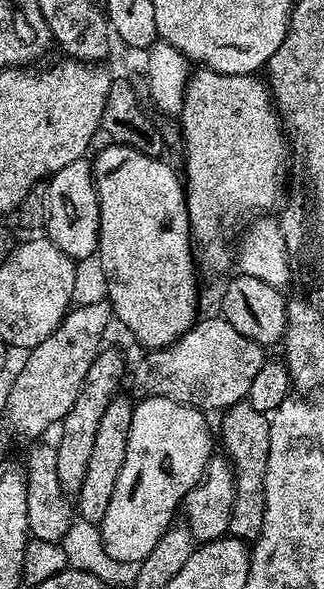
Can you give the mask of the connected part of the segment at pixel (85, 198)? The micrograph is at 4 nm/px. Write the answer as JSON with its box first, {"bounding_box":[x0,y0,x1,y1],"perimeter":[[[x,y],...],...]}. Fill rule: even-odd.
{"bounding_box":[45,157,99,260],"perimeter":[[[86,157],[65,164],[47,182],[49,188],[49,216],[45,227],[46,237],[61,252],[82,260],[99,249],[99,197],[95,187],[93,166]]]}

